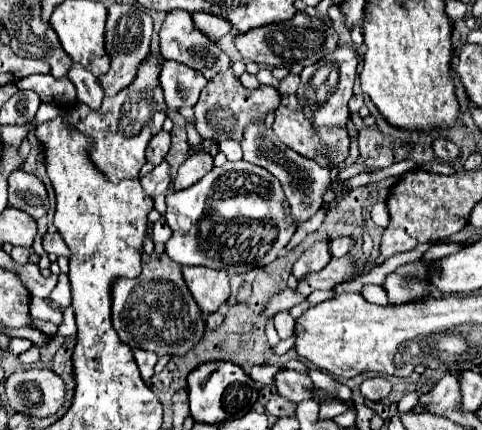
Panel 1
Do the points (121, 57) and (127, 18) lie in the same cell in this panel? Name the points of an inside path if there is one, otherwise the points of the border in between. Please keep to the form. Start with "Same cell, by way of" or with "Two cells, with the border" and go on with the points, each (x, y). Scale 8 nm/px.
Same cell, by way of (122, 37)

